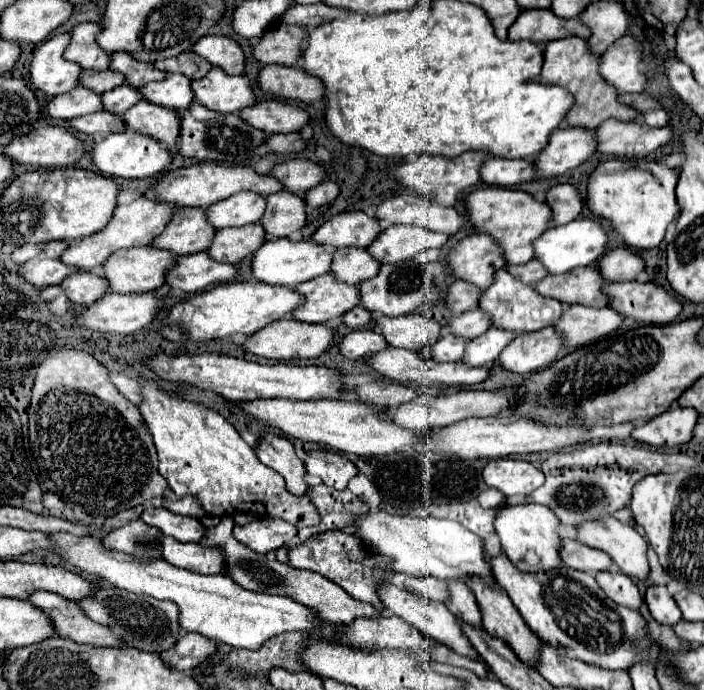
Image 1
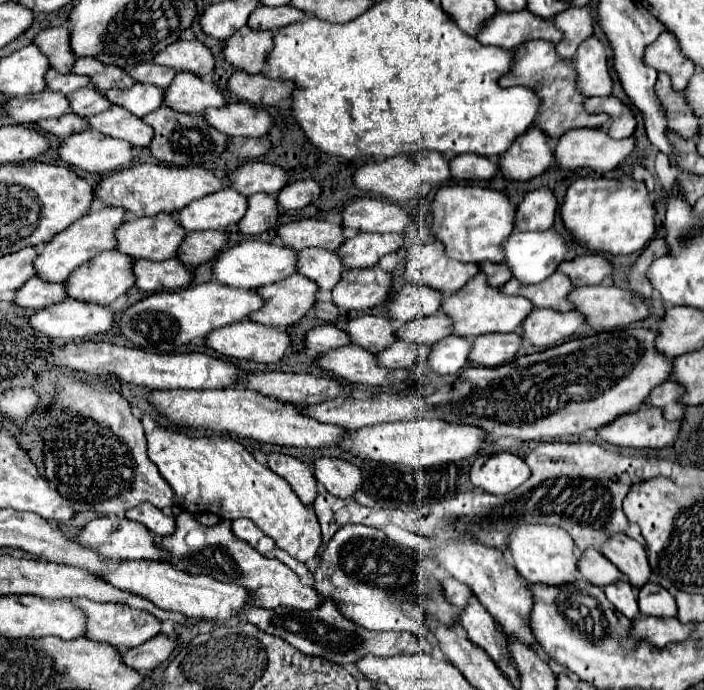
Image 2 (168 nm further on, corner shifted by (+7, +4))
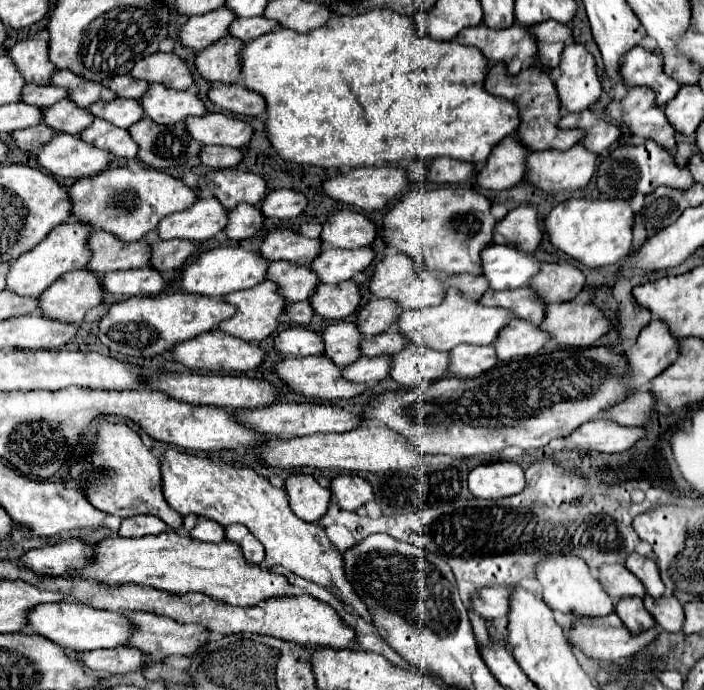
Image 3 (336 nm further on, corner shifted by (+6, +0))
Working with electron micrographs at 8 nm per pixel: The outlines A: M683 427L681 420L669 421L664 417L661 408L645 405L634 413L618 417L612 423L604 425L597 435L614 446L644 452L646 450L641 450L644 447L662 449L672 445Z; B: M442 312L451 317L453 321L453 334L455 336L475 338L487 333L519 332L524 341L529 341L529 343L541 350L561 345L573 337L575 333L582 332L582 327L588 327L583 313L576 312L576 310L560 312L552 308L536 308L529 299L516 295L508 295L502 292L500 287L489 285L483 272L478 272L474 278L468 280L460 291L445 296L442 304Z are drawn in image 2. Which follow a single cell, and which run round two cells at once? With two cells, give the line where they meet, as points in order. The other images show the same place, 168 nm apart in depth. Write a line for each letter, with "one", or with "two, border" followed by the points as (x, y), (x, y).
A: one
B: two, border (537, 308), (520, 324), (519, 331)

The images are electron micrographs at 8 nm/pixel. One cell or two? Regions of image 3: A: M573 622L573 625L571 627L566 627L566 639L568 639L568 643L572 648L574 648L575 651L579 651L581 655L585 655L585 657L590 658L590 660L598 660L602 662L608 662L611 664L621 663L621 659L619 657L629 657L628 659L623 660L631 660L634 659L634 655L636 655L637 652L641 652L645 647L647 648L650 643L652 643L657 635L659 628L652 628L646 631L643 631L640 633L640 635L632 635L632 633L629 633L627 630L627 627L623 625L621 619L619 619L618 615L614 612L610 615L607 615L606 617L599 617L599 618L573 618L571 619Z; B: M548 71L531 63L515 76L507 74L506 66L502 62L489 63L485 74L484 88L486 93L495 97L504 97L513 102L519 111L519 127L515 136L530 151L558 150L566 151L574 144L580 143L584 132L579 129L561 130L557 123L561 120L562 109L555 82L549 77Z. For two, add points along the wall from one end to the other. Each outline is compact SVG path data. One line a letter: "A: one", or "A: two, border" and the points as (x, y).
A: one
B: one

